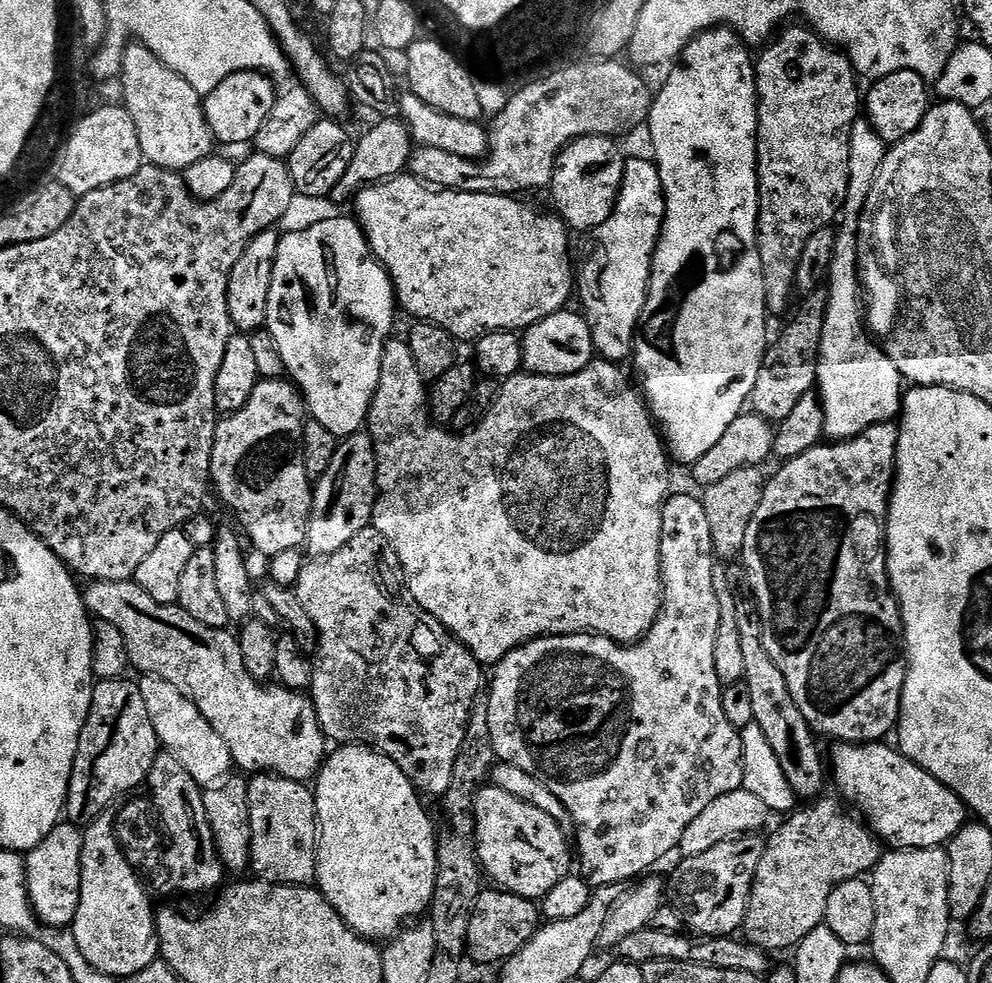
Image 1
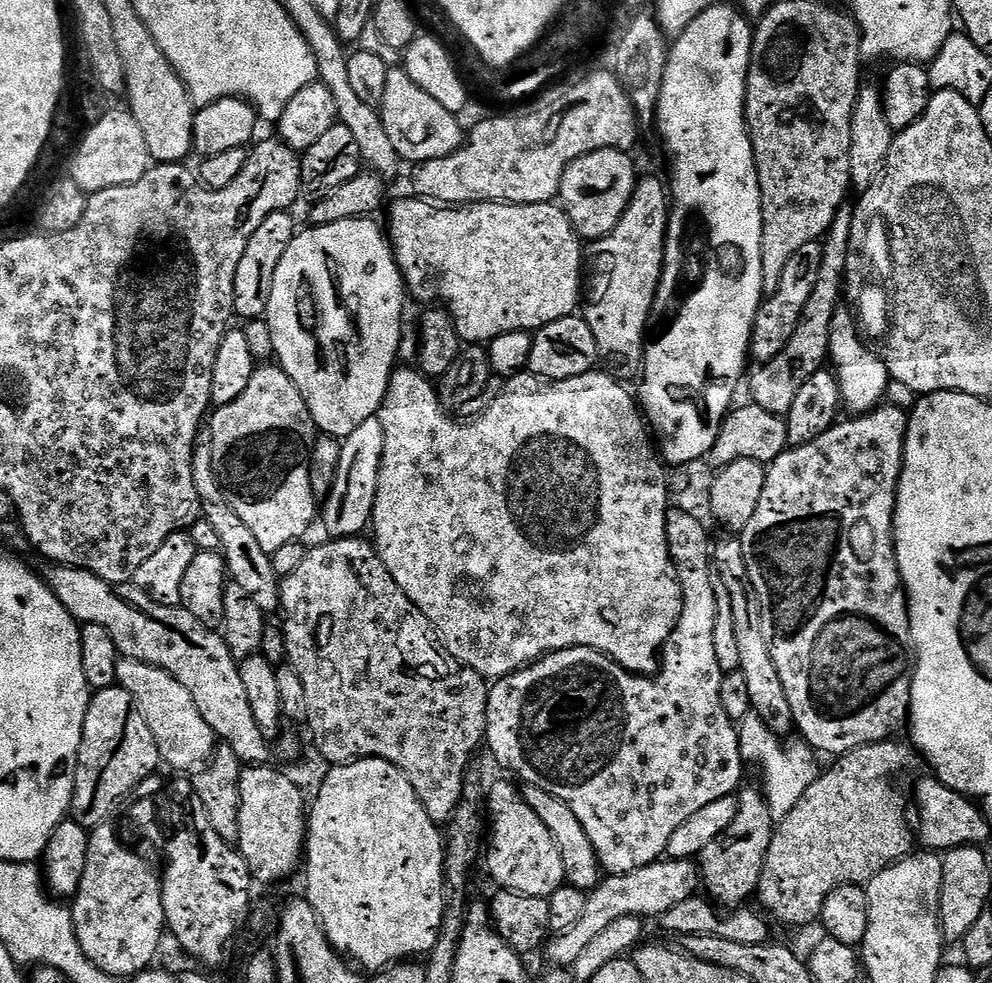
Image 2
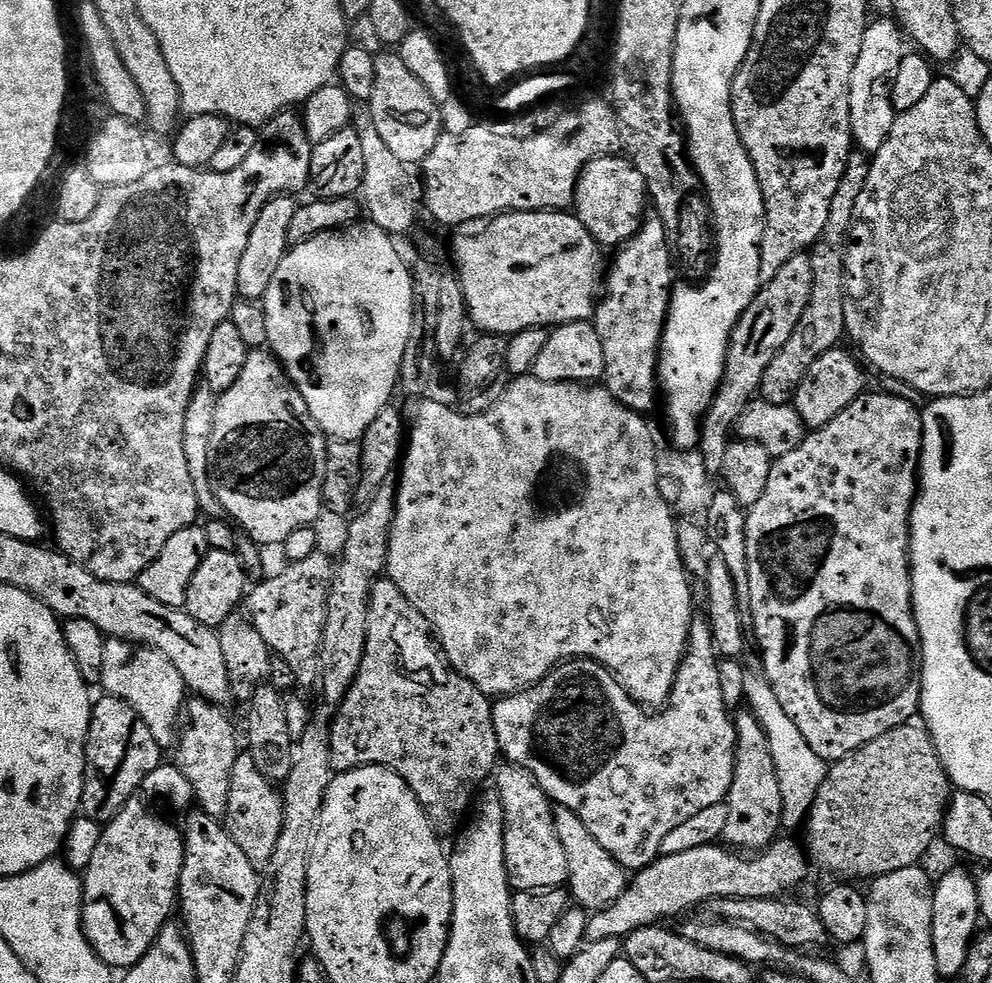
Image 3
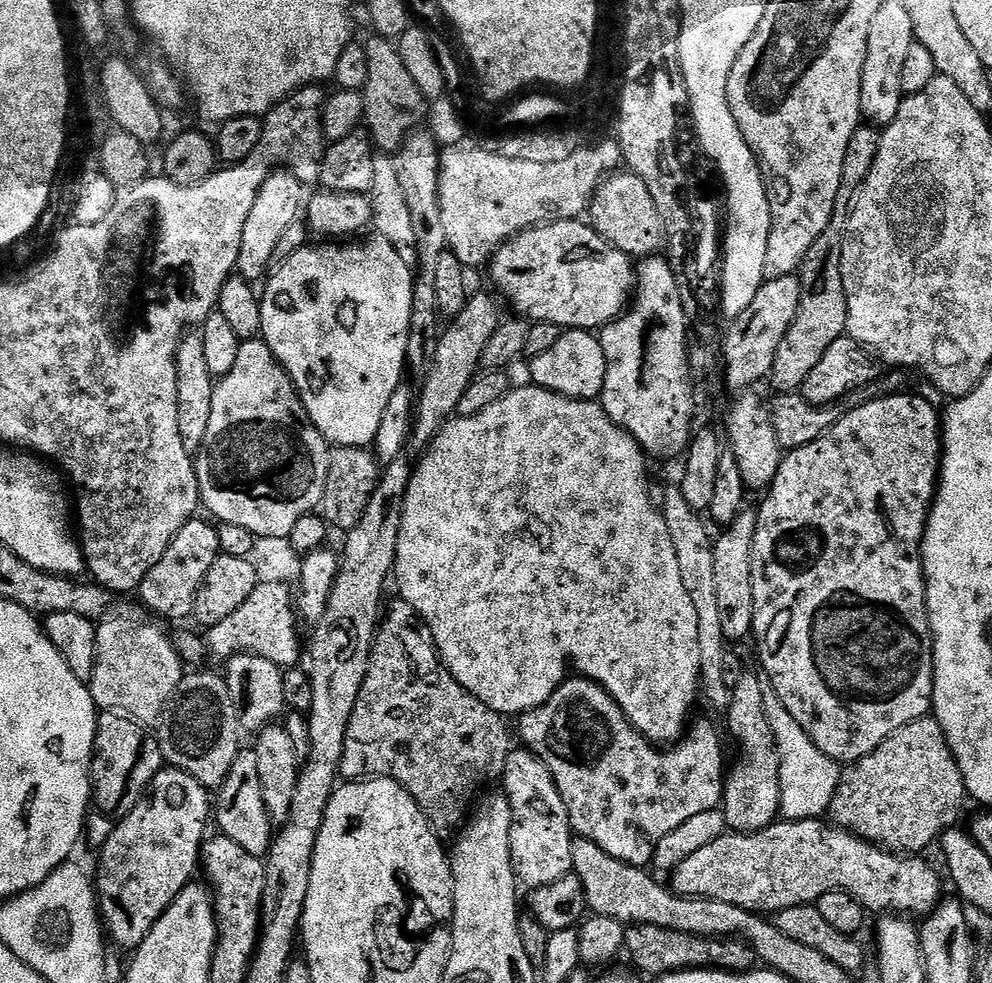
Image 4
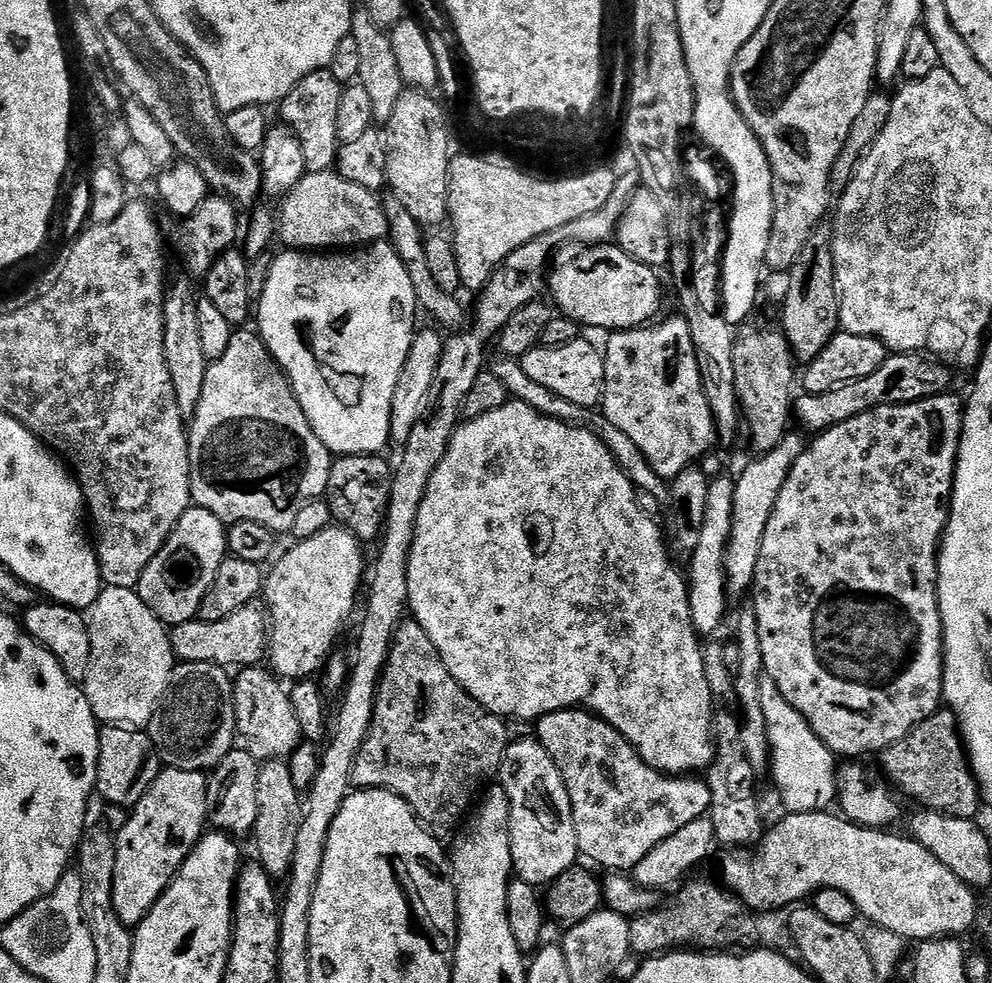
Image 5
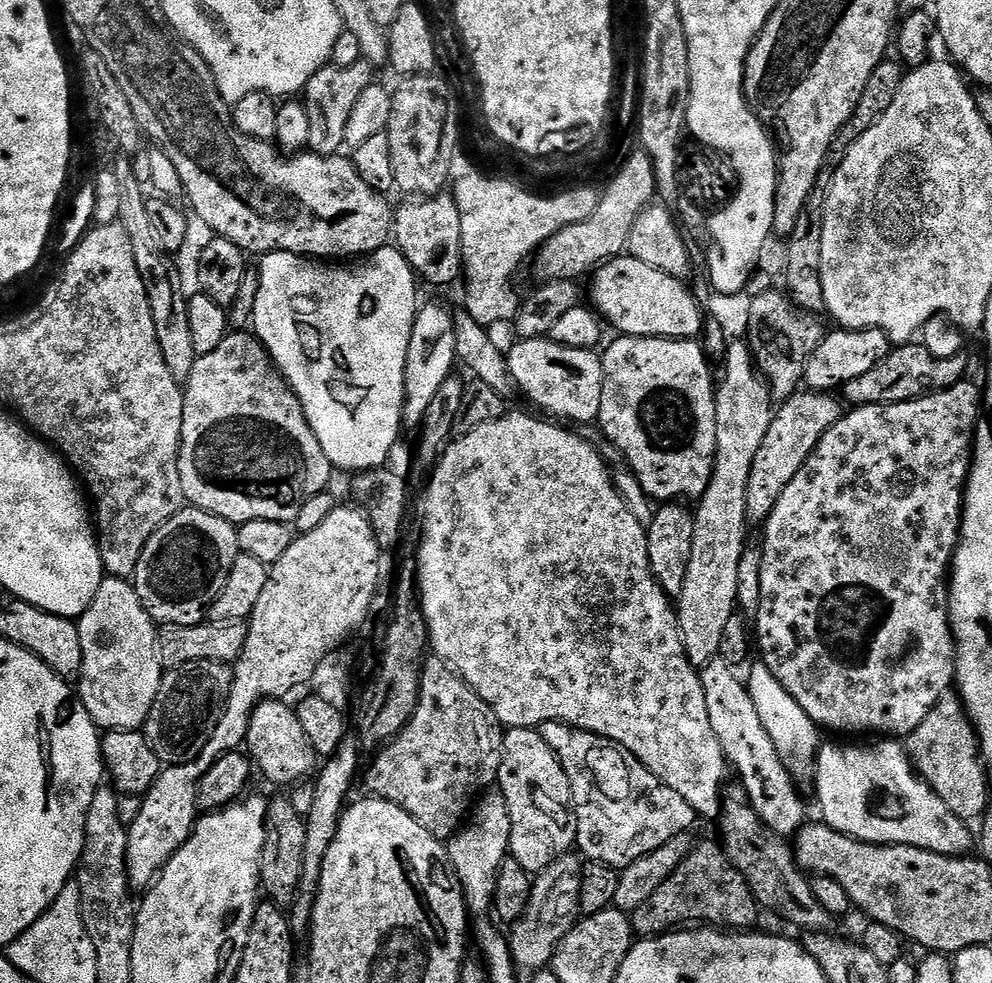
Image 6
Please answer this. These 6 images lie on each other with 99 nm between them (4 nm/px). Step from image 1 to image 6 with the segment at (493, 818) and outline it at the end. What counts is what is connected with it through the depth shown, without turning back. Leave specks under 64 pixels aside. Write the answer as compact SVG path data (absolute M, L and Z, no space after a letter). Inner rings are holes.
M508 728L504 734L504 749L502 750L502 762L500 763L500 775L498 777L500 793L506 798L506 806L510 810L510 849L511 859L518 862L530 874L539 874L546 866L550 866L560 856L567 856L573 851L576 842L576 818L572 815L572 791L570 782L566 778L566 770L560 765L560 759L550 750L550 746L542 738L539 730L534 728Z

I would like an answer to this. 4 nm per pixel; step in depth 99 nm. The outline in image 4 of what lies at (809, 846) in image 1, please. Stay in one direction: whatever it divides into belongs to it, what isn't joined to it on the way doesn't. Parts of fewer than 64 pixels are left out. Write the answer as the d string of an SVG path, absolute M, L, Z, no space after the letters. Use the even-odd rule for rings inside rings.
M929 714L894 730L894 734L890 734L890 738L882 742L882 746L841 771L840 785L832 799L830 820L837 828L869 840L871 844L879 844L887 851L924 854L949 828L955 828L961 823L964 800L966 801L966 793L962 770L950 750L942 726L935 715Z

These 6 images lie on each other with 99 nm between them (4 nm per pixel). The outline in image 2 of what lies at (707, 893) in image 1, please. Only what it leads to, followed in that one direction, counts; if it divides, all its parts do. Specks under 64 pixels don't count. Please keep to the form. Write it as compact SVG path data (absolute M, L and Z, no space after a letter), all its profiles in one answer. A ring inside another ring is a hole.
M759 787L739 789L736 796L738 814L730 826L718 838L710 841L698 857L698 876L708 887L707 895L717 905L734 908L751 901L756 896L756 887L762 878L766 852L770 850L774 821L770 806Z

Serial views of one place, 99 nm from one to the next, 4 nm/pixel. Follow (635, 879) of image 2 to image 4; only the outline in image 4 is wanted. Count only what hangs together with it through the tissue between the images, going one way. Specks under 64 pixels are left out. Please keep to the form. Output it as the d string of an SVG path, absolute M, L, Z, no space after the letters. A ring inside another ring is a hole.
M781 819L761 832L729 831L681 862L671 873L670 887L679 896L718 898L718 902L730 902L730 906L742 906L742 910L761 914L775 914L790 906L815 904L822 894L830 894L830 890L842 890L858 898L869 913L911 914L916 918L927 916L942 899L940 880L924 858L887 851L879 844L871 844L869 840L854 836L823 819Z

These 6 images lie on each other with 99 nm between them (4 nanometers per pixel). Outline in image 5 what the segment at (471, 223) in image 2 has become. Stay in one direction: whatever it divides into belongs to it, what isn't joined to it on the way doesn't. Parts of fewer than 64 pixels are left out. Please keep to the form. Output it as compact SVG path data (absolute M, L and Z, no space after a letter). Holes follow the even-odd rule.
M612 242L584 246L577 252L580 253L562 261L557 268L555 265L546 280L547 291L552 291L551 303L563 315L585 329L608 328L612 332L643 328L661 315L664 292L656 277L657 269L638 262Z

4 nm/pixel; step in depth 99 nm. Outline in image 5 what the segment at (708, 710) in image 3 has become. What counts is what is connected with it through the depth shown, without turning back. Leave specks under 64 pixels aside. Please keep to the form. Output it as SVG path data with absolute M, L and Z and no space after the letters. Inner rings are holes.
M581 707L563 708L541 716L535 721L534 728L535 739L540 741L550 758L554 758L566 782L574 814L579 855L585 861L593 860L588 861L593 865L601 864L608 868L604 870L624 874L636 868L638 862L642 862L642 858L646 858L646 854L650 854L650 850L658 846L658 842L670 838L670 834L682 830L682 826L687 826L690 822L705 819L712 807L707 779L697 778L692 774L669 776L654 770L636 753L632 744L626 742L626 738L622 738L618 730L614 730L614 726Z

